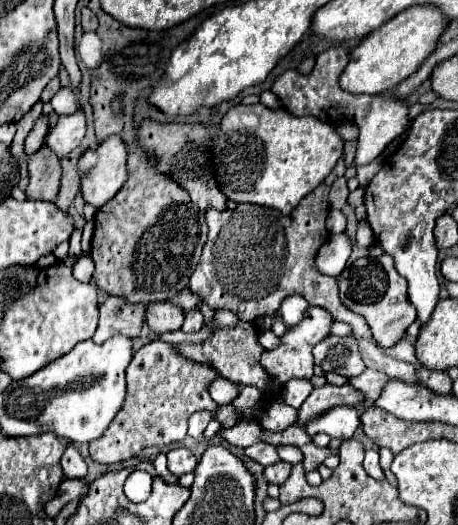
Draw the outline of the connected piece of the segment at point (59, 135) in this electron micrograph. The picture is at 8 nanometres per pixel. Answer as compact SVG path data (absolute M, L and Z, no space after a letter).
M77 111L73 115L59 117L57 127L53 127L45 137L45 147L49 147L57 157L65 157L81 143L83 137L85 137L85 117L81 111Z

